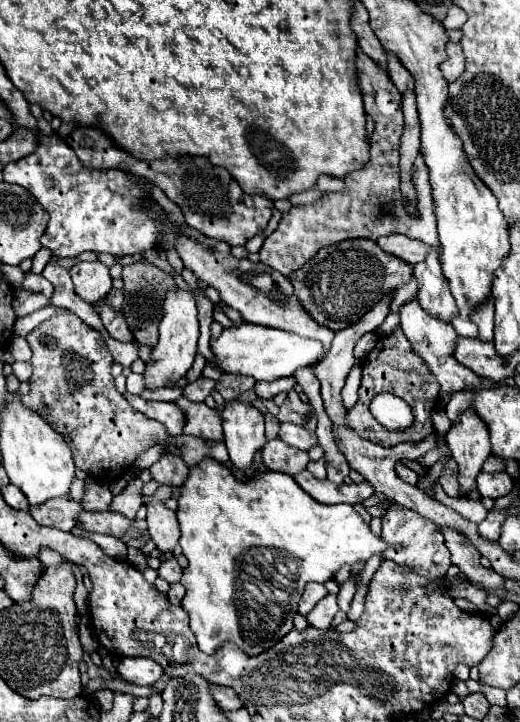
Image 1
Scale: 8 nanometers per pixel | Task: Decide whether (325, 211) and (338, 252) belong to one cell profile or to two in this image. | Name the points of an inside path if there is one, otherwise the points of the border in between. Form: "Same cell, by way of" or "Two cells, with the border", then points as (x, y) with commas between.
Two cells, with the border (287, 276), (299, 267), (302, 267), (309, 259), (315, 257), (327, 245), (358, 238), (376, 241)

